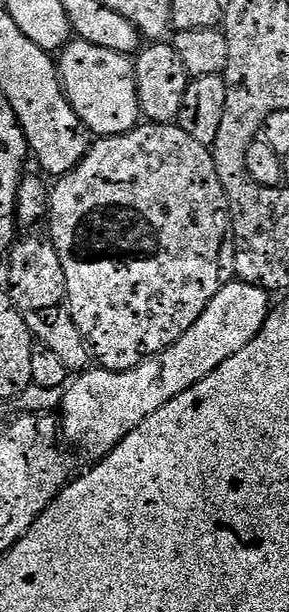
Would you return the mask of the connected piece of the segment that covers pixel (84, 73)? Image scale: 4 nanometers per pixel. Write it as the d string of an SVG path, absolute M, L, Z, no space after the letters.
M73 40L60 51L59 73L69 103L75 108L78 116L85 121L85 127L94 135L114 138L116 134L129 134L137 129L143 113L137 95L137 67L130 55L120 54L111 48L99 48L84 40Z

